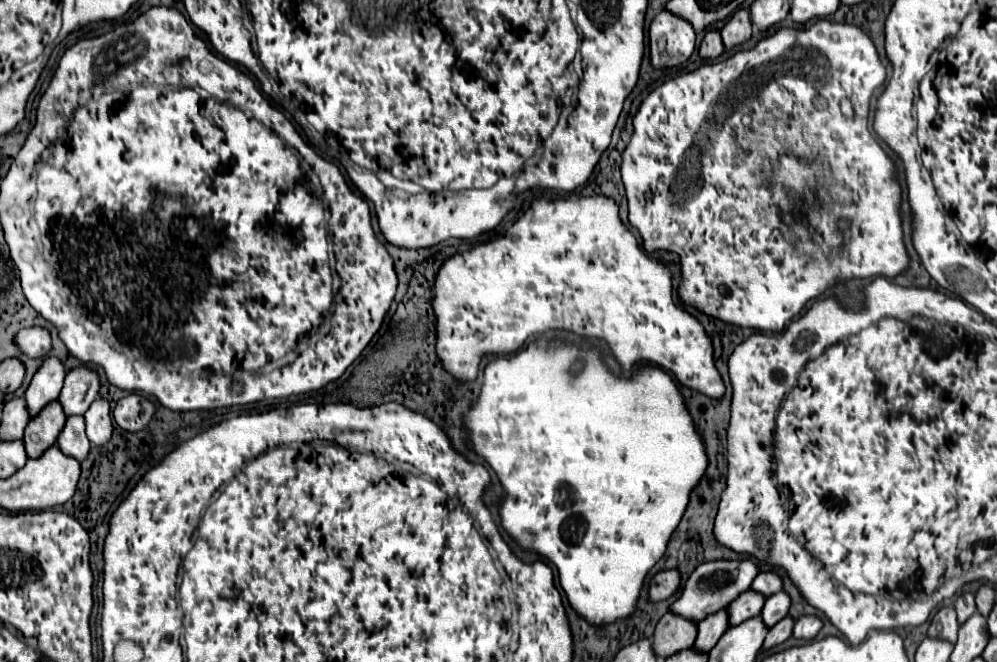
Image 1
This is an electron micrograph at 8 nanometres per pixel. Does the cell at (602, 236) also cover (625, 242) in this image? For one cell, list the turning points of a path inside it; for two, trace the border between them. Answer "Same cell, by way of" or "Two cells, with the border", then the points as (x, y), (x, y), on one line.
Same cell, by way of (614, 235)

